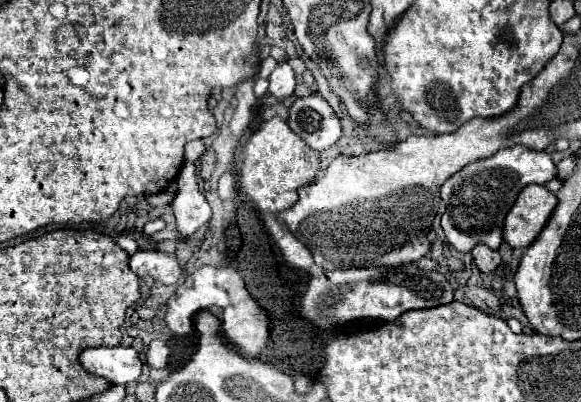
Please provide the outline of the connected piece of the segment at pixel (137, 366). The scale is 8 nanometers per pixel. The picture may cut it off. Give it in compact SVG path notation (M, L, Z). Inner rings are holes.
M88 348L80 356L82 366L96 376L104 376L114 384L126 386L142 374L142 360L134 348Z

